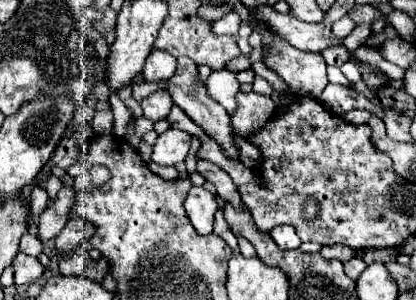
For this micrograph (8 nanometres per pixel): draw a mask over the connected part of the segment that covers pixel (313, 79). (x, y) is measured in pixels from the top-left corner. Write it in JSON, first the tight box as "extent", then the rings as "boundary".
{"extent":[252,18,328,98],"boundary":[[[254,18],[252,24],[262,34],[262,44],[270,46],[270,56],[264,60],[264,64],[274,70],[294,94],[318,98],[328,84],[326,62],[322,54],[290,48],[290,44],[278,40],[278,36],[270,34]]]}

